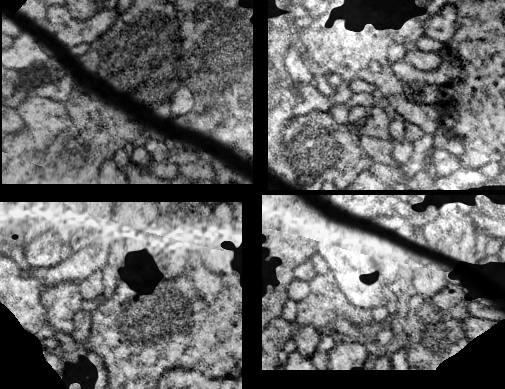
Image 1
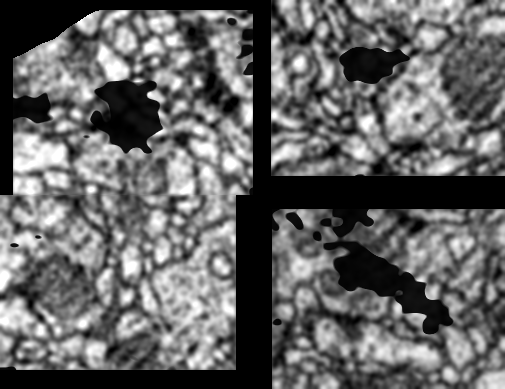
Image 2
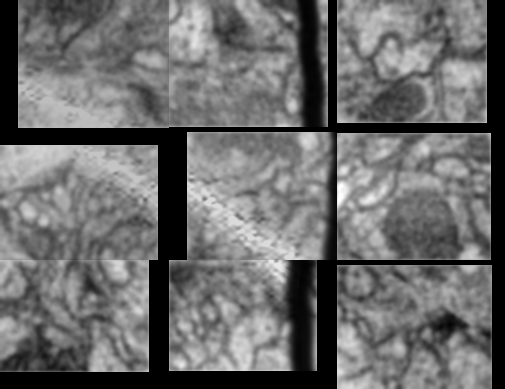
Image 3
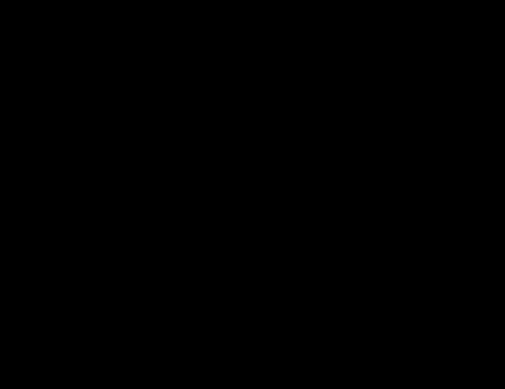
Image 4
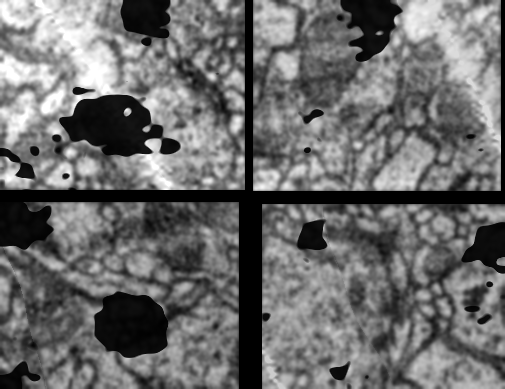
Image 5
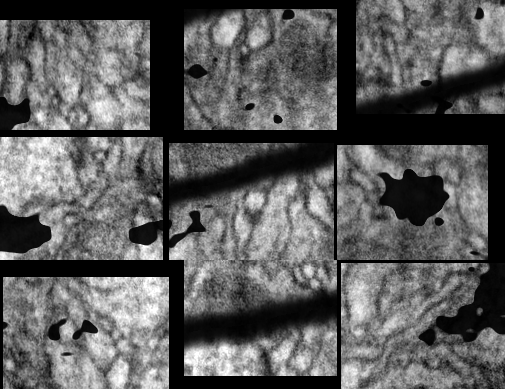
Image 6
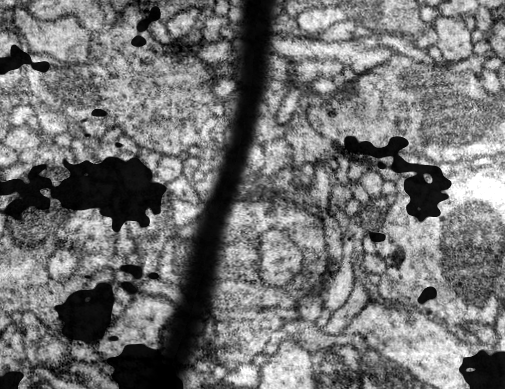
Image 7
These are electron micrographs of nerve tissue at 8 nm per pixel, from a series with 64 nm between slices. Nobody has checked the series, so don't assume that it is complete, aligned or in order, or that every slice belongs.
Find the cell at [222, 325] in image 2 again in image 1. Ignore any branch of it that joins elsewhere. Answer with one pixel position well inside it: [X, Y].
[99, 128]

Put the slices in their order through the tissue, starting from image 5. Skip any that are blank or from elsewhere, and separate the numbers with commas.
5, 7, 3, 2, 6, 1

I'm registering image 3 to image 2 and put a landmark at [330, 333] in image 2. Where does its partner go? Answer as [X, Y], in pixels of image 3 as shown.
[293, 63]

